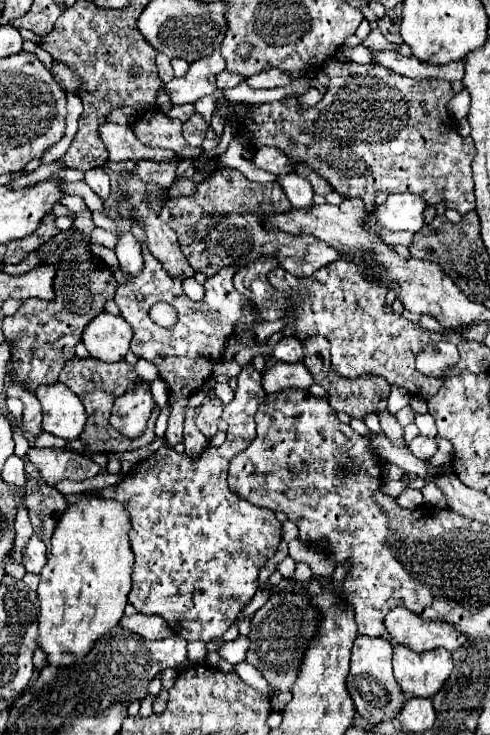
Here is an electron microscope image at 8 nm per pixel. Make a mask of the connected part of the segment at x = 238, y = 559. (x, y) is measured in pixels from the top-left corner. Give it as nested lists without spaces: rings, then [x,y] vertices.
[[[248,362],[238,374],[234,400],[224,406],[222,418],[228,420],[228,434],[222,446],[206,448],[196,460],[190,460],[190,456],[186,454],[178,454],[170,446],[162,446],[152,456],[136,464],[142,468],[134,468],[134,472],[118,484],[98,490],[100,496],[122,502],[132,516],[130,544],[136,562],[128,602],[134,604],[136,610],[142,614],[162,616],[168,626],[184,640],[212,642],[232,626],[234,618],[258,590],[260,568],[266,564],[268,558],[274,556],[282,540],[282,524],[276,520],[276,514],[272,510],[254,506],[228,488],[230,460],[236,454],[244,452],[256,438],[254,414],[264,398],[266,392],[262,388],[262,372],[254,368],[254,362]]]

